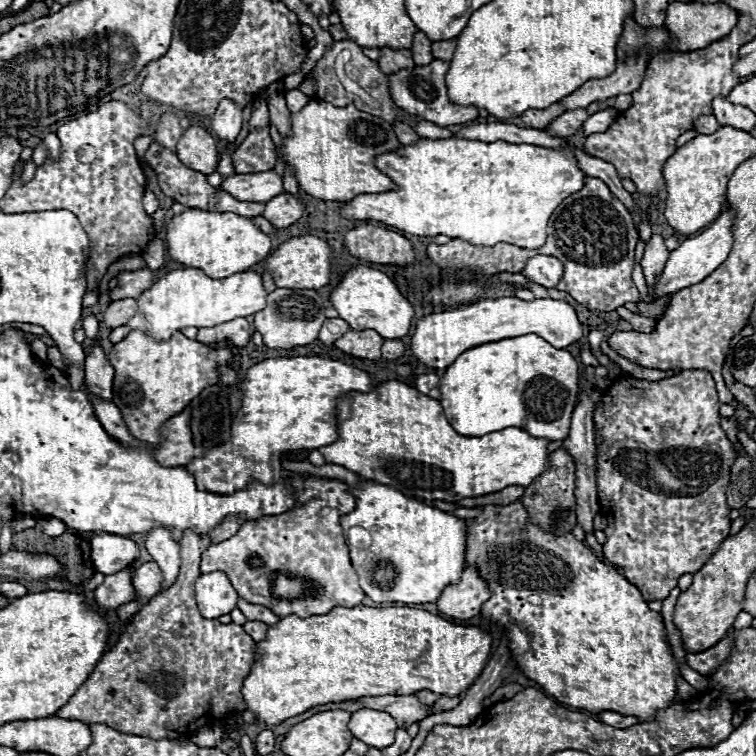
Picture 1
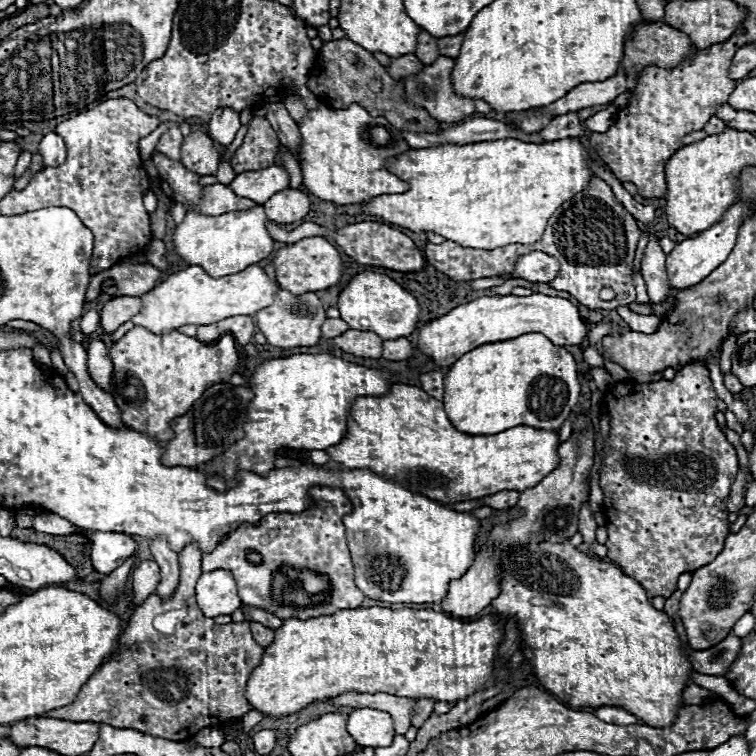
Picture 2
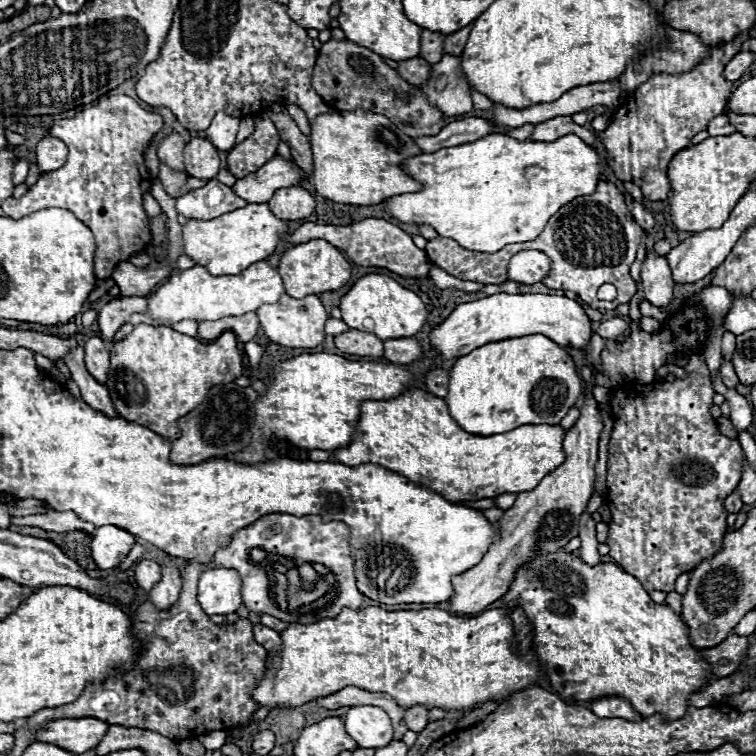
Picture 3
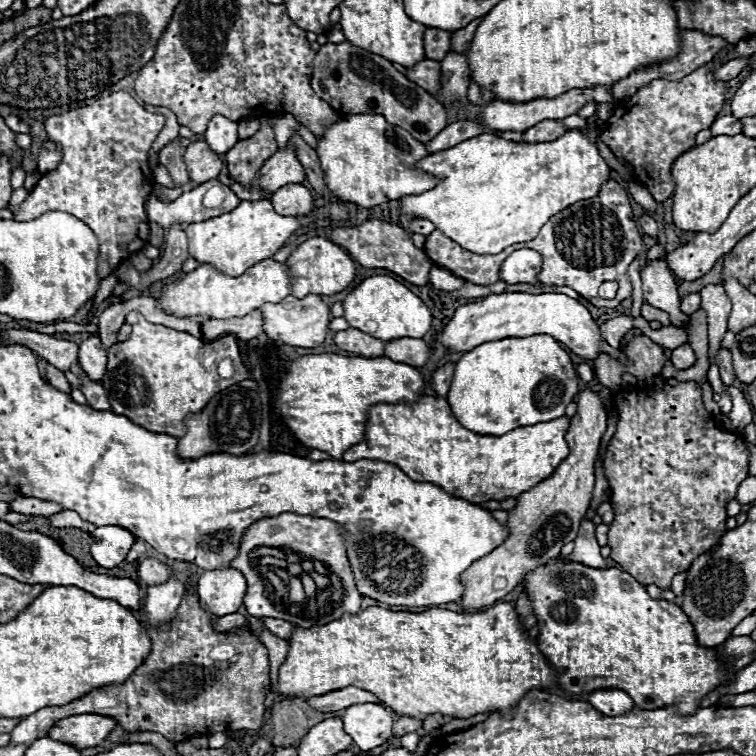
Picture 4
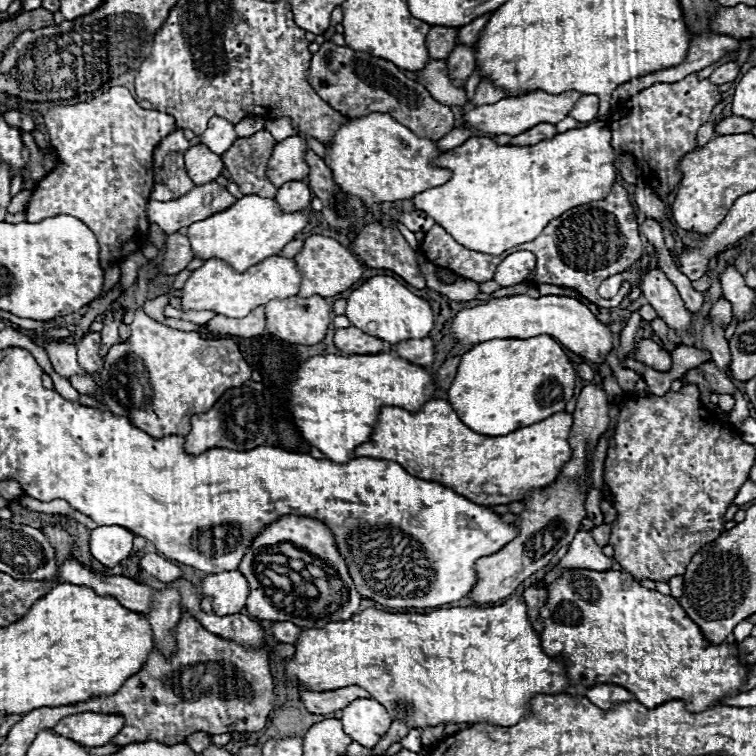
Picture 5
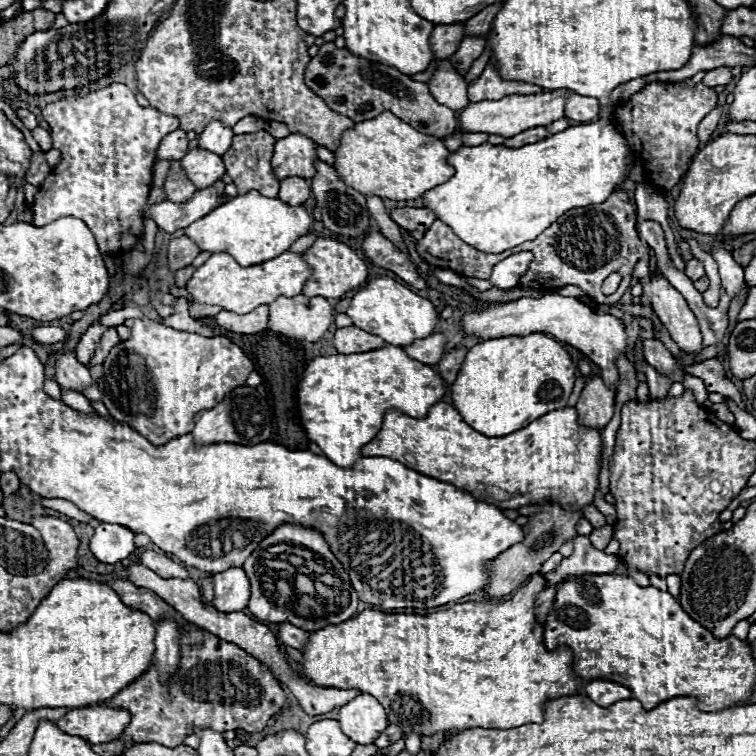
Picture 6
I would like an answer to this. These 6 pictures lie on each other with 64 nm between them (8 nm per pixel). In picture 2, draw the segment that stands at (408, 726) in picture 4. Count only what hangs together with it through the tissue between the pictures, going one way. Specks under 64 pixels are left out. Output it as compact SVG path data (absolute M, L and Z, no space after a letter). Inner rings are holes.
M420 698L420 700L416 702L416 706L414 706L414 712L412 712L412 726L414 726L414 728L422 728L422 724L430 718L432 708L434 708L434 700Z

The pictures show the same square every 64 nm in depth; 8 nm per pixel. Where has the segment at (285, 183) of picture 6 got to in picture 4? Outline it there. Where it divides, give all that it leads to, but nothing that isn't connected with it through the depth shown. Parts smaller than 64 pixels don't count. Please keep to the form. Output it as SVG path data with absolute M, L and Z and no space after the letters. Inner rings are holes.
M286 184L282 188L278 188L272 198L274 202L274 210L278 210L278 214L308 214L314 206L314 198L310 194L310 190L302 184Z

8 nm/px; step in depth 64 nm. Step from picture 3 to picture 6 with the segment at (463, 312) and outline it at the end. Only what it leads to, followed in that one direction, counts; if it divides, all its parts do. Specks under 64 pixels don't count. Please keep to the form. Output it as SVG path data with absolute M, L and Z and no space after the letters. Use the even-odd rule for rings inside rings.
M544 294L542 298L520 298L512 302L502 302L476 310L462 318L462 328L468 336L480 338L500 338L502 334L552 334L562 342L572 344L582 354L586 354L600 370L608 386L618 386L616 362L620 354L634 354L634 348L628 350L628 334L624 320L612 314L596 314L586 304L572 296Z

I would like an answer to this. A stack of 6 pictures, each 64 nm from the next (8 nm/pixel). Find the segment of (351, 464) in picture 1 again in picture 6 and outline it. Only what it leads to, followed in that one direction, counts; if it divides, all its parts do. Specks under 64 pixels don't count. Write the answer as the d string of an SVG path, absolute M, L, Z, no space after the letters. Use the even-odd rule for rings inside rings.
M446 402L434 404L426 418L410 418L402 412L386 412L382 430L378 436L362 448L362 456L388 456L394 460L400 460L404 466L426 474L430 478L450 482L462 490L468 490L474 494L474 498L486 500L490 504L496 504L496 492L486 492L486 488L494 486L506 492L510 500L504 500L502 508L520 508L530 504L558 504L570 512L582 510L584 506L592 504L594 494L598 490L598 476L600 476L600 456L602 456L602 430L588 428L578 422L578 412L572 406L552 410L550 414L544 414L542 418L530 422L528 426L506 434L488 438L474 428L470 428L458 410Z

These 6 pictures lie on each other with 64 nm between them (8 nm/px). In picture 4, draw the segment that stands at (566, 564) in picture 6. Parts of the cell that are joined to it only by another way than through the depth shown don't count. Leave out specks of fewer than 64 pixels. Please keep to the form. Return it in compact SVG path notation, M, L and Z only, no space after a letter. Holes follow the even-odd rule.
M582 520L578 536L574 540L574 550L566 558L570 562L578 562L590 568L606 568L606 560L600 556L600 546L594 536L594 524L590 520Z

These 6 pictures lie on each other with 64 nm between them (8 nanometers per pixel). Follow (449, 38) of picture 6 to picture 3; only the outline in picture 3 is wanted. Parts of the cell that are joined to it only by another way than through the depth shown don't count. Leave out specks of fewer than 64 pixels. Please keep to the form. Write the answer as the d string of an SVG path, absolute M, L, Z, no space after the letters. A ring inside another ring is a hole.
M424 30L422 40L420 40L420 58L426 58L428 62L440 62L444 56L444 38L446 34L442 32L432 32Z

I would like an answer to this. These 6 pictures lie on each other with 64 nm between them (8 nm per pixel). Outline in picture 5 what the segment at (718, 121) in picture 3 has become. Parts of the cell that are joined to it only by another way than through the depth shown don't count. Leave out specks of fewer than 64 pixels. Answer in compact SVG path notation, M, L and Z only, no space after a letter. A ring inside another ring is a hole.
M730 116L730 118L720 120L714 130L718 134L746 134L752 130L752 120L746 120L740 116Z

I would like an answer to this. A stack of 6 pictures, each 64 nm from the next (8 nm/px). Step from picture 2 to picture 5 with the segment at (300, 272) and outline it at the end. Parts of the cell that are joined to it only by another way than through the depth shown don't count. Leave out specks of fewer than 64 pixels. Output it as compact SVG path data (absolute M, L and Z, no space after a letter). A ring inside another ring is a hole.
M326 236L306 238L304 248L296 254L296 264L302 272L302 284L300 284L300 292L298 292L300 298L310 298L314 294L320 294L324 298L342 294L352 284L356 284L364 274L362 262L346 246L342 246L334 238L326 238Z

